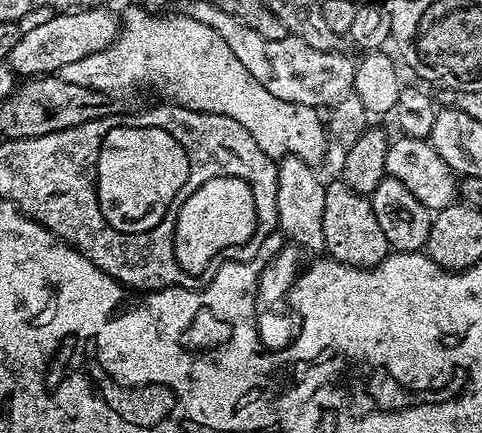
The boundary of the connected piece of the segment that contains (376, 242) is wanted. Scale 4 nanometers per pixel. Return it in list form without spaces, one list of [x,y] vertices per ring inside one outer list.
[[[341,181],[326,183],[324,241],[326,242],[325,254],[329,258],[353,267],[375,267],[380,261],[384,261],[392,251],[388,245],[388,237],[384,237],[376,221],[376,213],[372,213],[369,198],[360,192],[354,192]]]

